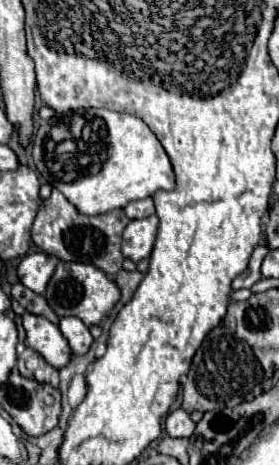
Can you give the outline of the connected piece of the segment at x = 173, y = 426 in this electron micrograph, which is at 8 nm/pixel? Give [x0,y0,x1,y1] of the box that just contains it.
[165,410,195,438]

